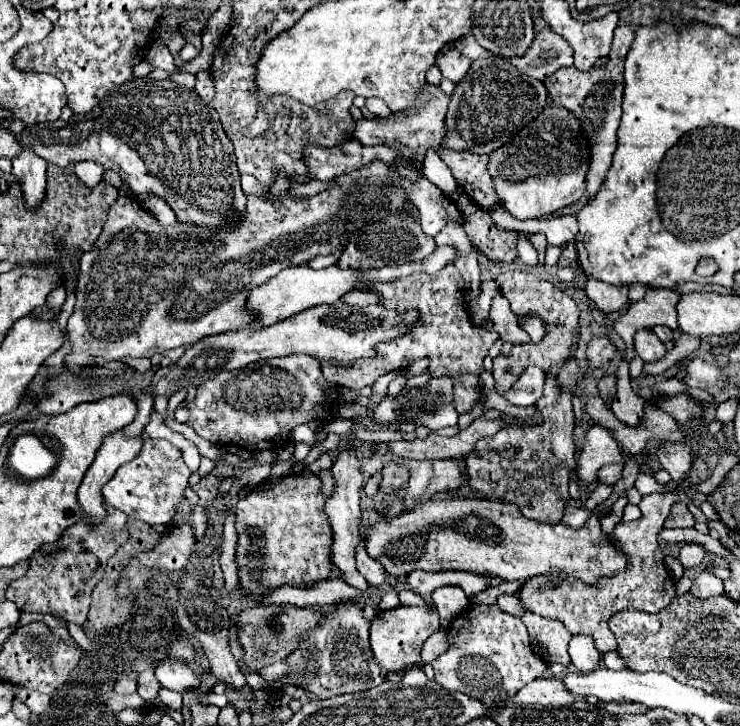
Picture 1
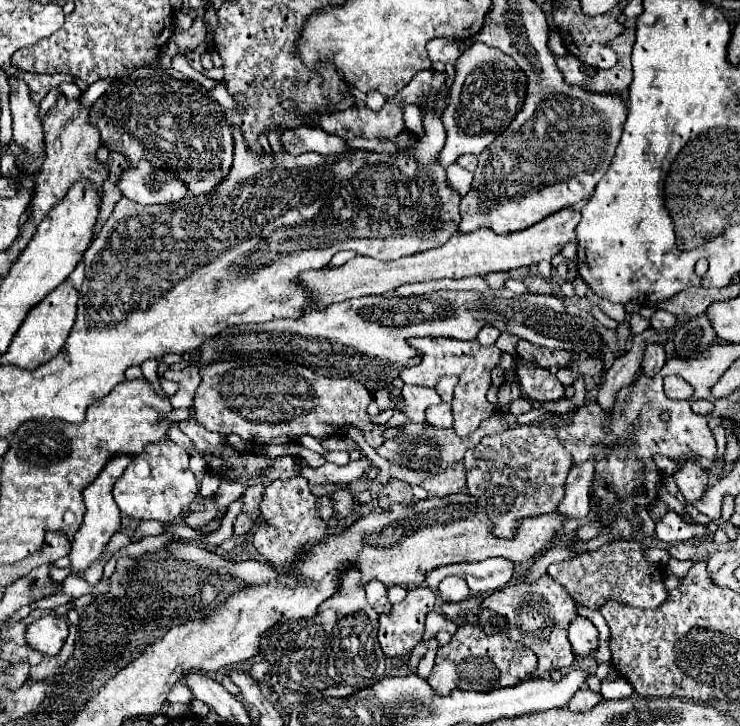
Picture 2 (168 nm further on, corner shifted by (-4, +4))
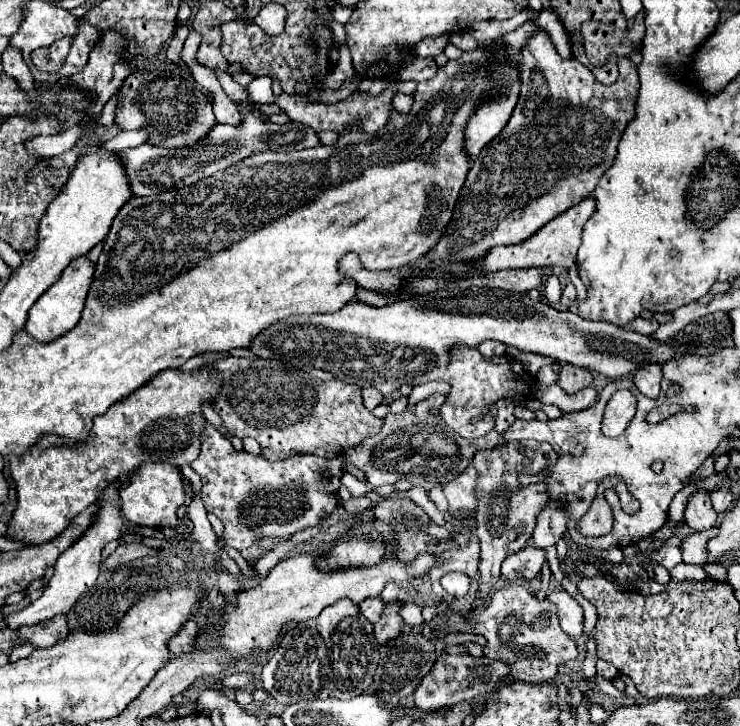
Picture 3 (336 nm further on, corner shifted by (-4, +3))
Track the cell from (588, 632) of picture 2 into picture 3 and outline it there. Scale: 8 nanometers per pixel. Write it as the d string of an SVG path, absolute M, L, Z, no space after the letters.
M557 590L549 594L549 600L557 606L557 614L561 620L561 628L571 636L579 638L583 634L583 610L575 598L571 598L565 590Z

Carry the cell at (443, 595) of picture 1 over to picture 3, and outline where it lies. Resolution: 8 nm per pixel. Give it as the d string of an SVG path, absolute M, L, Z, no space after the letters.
M449 572L449 574L445 574L445 576L441 578L443 588L445 588L451 596L455 596L455 598L465 596L465 594L469 592L469 582L471 582L469 576L463 574L463 572Z

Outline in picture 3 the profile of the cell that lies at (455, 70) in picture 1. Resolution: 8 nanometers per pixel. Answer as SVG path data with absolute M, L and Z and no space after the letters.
M427 36L423 40L419 40L411 50L417 54L417 56L437 56L439 52L443 52L447 44L447 36Z

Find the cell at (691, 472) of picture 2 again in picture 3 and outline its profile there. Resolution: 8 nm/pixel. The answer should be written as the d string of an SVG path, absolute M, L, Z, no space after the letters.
M697 492L689 498L685 508L685 524L695 532L709 530L717 524L717 512L713 510L707 492Z

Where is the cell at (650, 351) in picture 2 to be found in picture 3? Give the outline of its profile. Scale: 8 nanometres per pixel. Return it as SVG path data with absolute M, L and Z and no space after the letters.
M651 364L645 366L643 370L637 370L633 376L635 386L641 390L641 394L645 394L647 398L655 400L661 394L661 366L659 364Z

